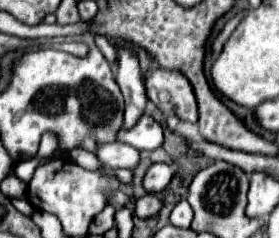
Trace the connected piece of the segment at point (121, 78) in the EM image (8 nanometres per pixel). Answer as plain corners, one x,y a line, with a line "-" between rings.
116,48
116,52
118,52
118,58
114,62
114,68
116,68
114,78
116,78
116,84
122,90
124,100
126,100
124,126
130,128
142,116
148,98
146,98
146,92
144,92
144,82
142,82
138,56
128,48

